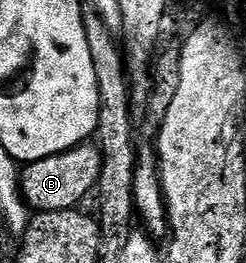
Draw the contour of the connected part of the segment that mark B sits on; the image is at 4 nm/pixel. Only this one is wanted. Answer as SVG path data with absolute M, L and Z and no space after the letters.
M99 144L75 145L65 153L27 162L18 173L18 193L22 201L36 213L74 209L81 204L79 201L86 200L91 193L93 196L103 169L104 157L100 153Z

